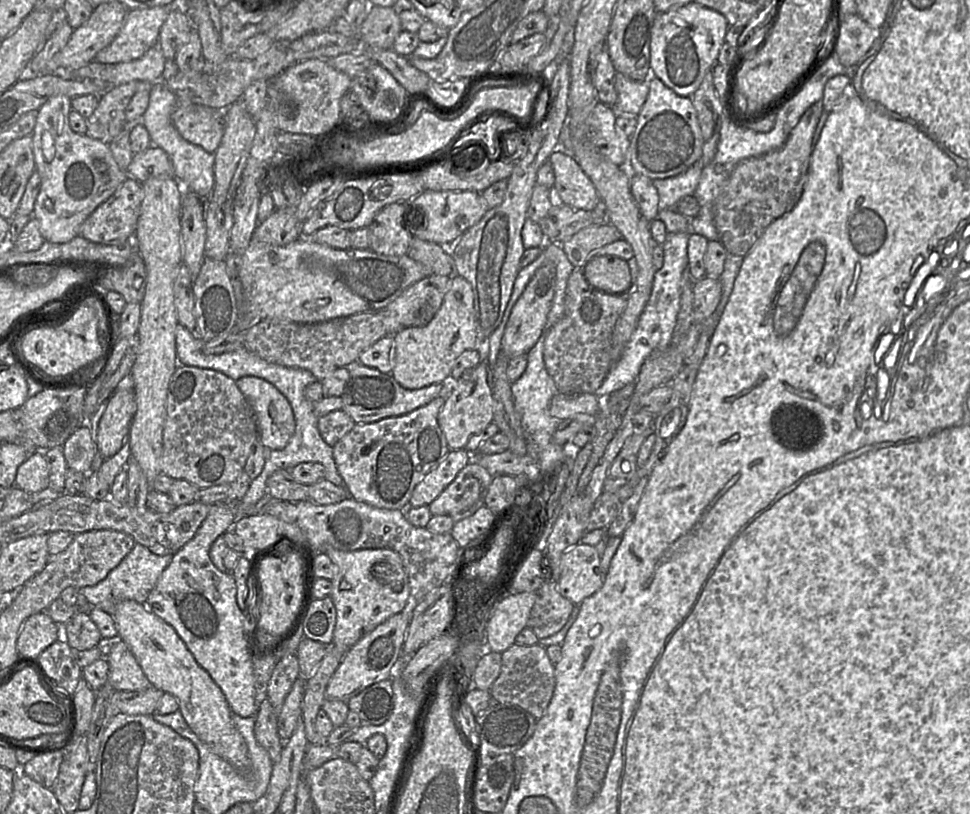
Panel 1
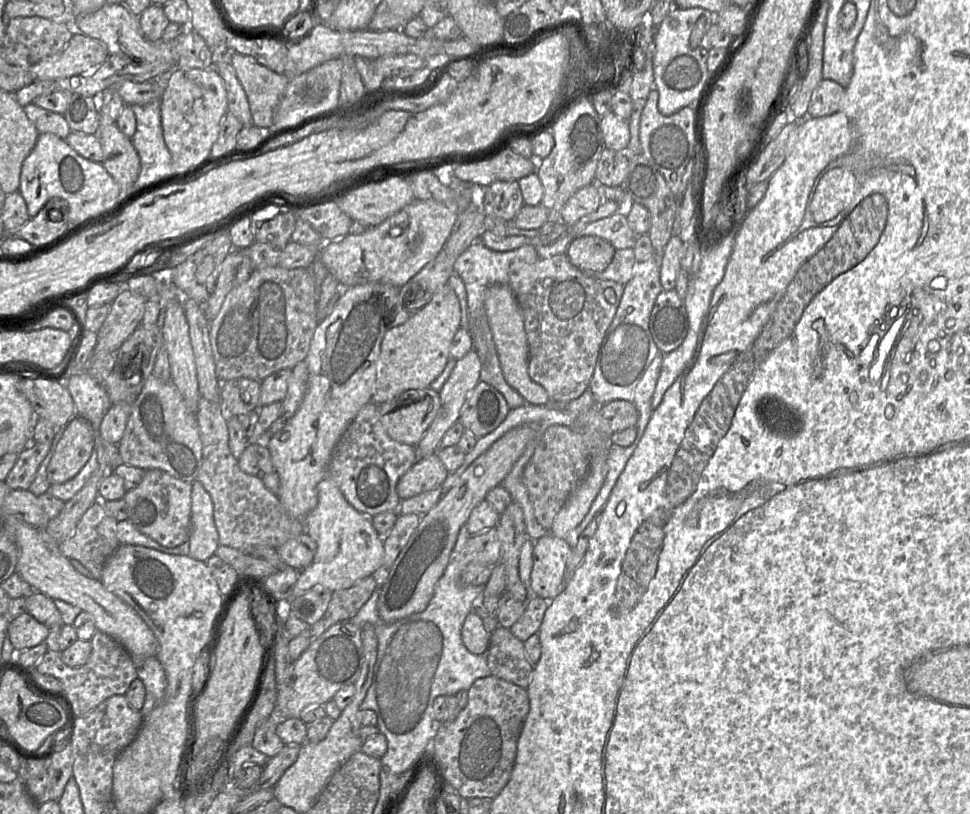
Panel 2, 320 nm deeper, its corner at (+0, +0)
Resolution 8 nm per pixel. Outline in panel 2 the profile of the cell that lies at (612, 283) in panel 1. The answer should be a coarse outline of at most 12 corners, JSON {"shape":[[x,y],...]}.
{"shape":[[594,235],[574,238],[566,251],[584,273],[604,271],[615,248]]}

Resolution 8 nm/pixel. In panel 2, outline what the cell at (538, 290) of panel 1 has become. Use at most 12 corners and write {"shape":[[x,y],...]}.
{"shape":[[474,348],[456,360],[439,391],[438,413],[416,445],[436,453],[480,382]]}

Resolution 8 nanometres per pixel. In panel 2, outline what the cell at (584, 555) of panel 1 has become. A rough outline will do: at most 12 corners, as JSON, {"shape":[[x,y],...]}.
{"shape":[[534,541],[531,587],[554,599],[567,583],[570,545]]}

